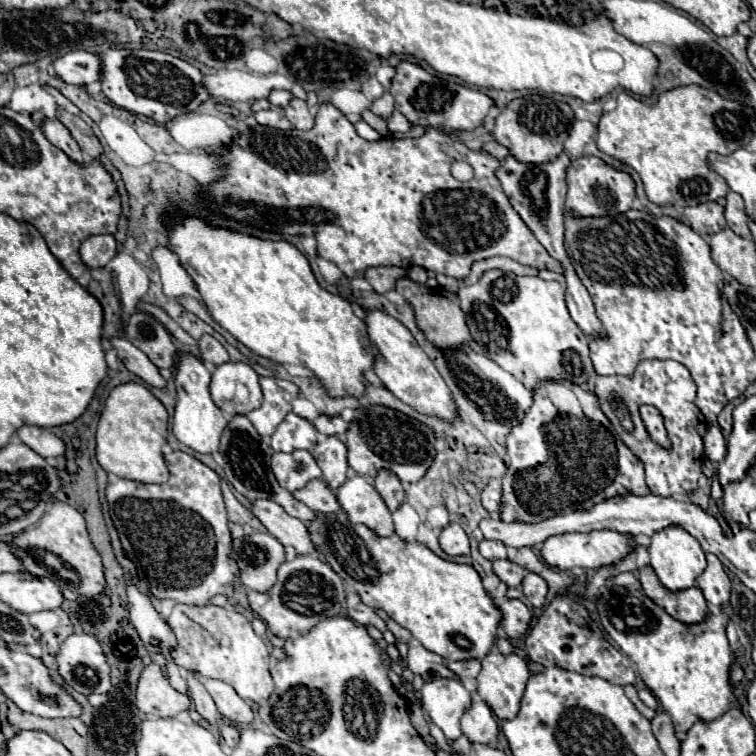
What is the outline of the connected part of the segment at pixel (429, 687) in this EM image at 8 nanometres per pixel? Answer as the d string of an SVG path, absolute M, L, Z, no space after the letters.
M434 677L422 685L422 707L448 739L462 735L460 717L470 703L470 693L456 679Z

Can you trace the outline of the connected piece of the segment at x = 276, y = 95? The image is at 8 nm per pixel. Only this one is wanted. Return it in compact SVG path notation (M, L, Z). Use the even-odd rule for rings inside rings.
M272 91L268 95L268 101L272 105L276 105L276 107L286 107L290 103L290 99L292 99L292 93L290 91Z

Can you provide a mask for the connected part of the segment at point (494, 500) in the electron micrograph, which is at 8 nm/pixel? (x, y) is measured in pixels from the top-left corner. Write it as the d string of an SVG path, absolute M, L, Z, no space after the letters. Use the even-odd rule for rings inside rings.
M490 479L488 485L480 493L480 499L482 499L484 509L490 511L492 515L498 515L500 513L500 493L502 493L502 487L500 487L500 481L498 479Z

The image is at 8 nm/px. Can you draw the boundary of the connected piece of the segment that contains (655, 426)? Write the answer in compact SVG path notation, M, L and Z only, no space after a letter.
M640 405L640 417L642 417L644 427L646 427L646 431L648 431L648 435L650 435L650 439L652 439L654 443L658 443L660 447L670 445L658 409L654 409L654 407L650 407L650 405Z

